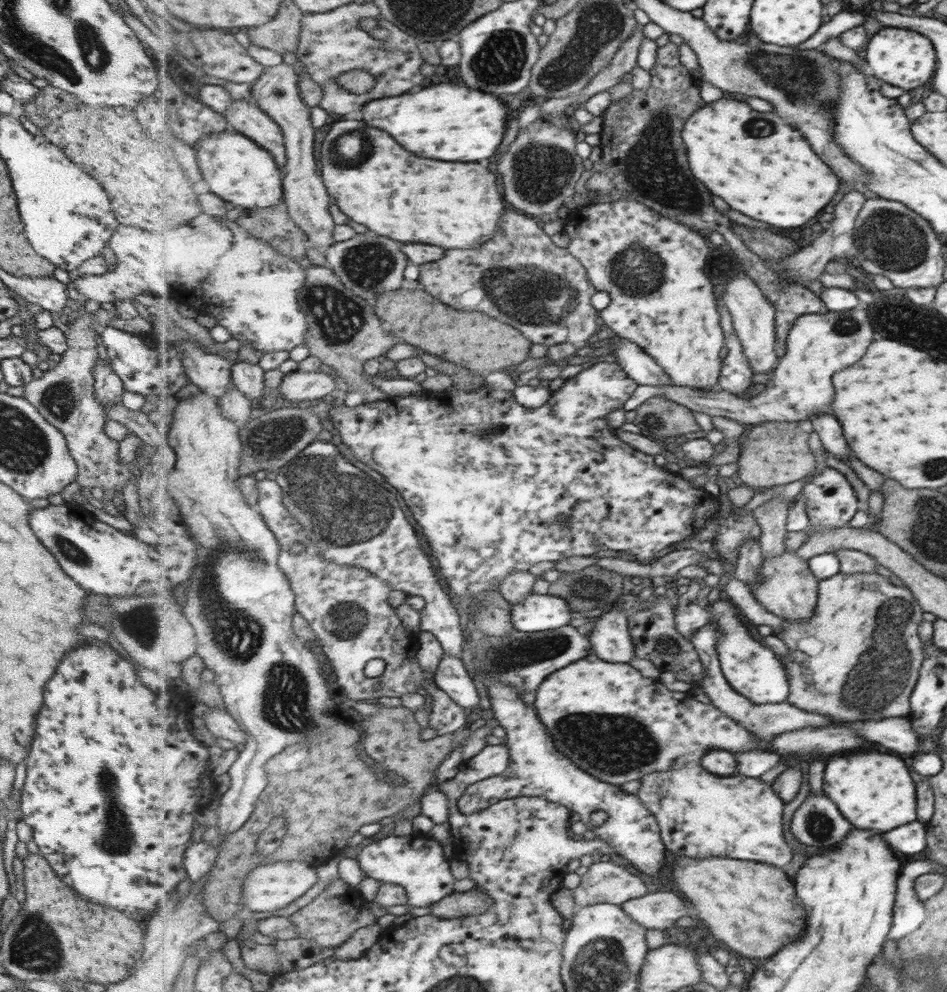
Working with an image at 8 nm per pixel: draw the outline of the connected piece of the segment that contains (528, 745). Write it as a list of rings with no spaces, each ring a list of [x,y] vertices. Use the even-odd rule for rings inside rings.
[[[491,680],[487,689],[494,717],[506,731],[505,744],[510,749],[511,763],[501,776],[473,784],[459,800],[458,806],[462,812],[475,814],[503,800],[521,796],[545,797],[577,813],[587,828],[597,832],[598,840],[602,838],[602,841],[611,844],[618,857],[624,857],[646,875],[655,878],[661,876],[661,870],[667,864],[667,849],[661,835],[662,830],[658,818],[643,805],[637,794],[626,794],[619,786],[599,780],[590,772],[579,768],[566,753],[557,750],[554,737],[537,718],[535,708],[523,703],[523,692],[515,688],[514,684]],[[597,811],[605,812],[607,819],[602,825],[595,827],[591,824],[591,814]]]

